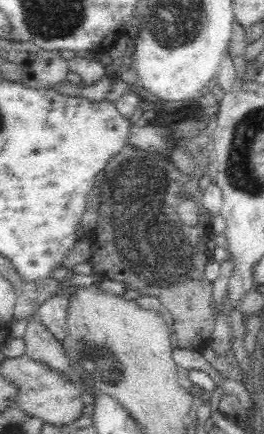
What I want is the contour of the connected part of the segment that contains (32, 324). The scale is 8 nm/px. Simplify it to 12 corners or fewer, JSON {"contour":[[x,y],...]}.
{"contour":[[37,312],[28,316],[22,338],[30,358],[70,371],[61,341]]}

